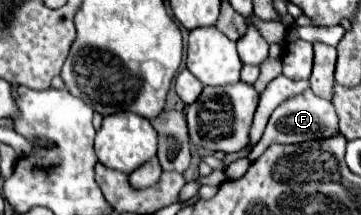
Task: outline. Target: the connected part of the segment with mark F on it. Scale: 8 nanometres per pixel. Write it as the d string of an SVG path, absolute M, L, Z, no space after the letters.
M310 88L296 96L290 98L286 102L282 102L270 116L268 126L260 138L260 142L254 146L254 150L250 152L250 160L254 162L270 144L296 144L296 142L308 142L308 140L318 140L318 138L328 138L332 134L338 132L338 118L334 112L334 106L330 100L324 100L320 96L316 96Z

